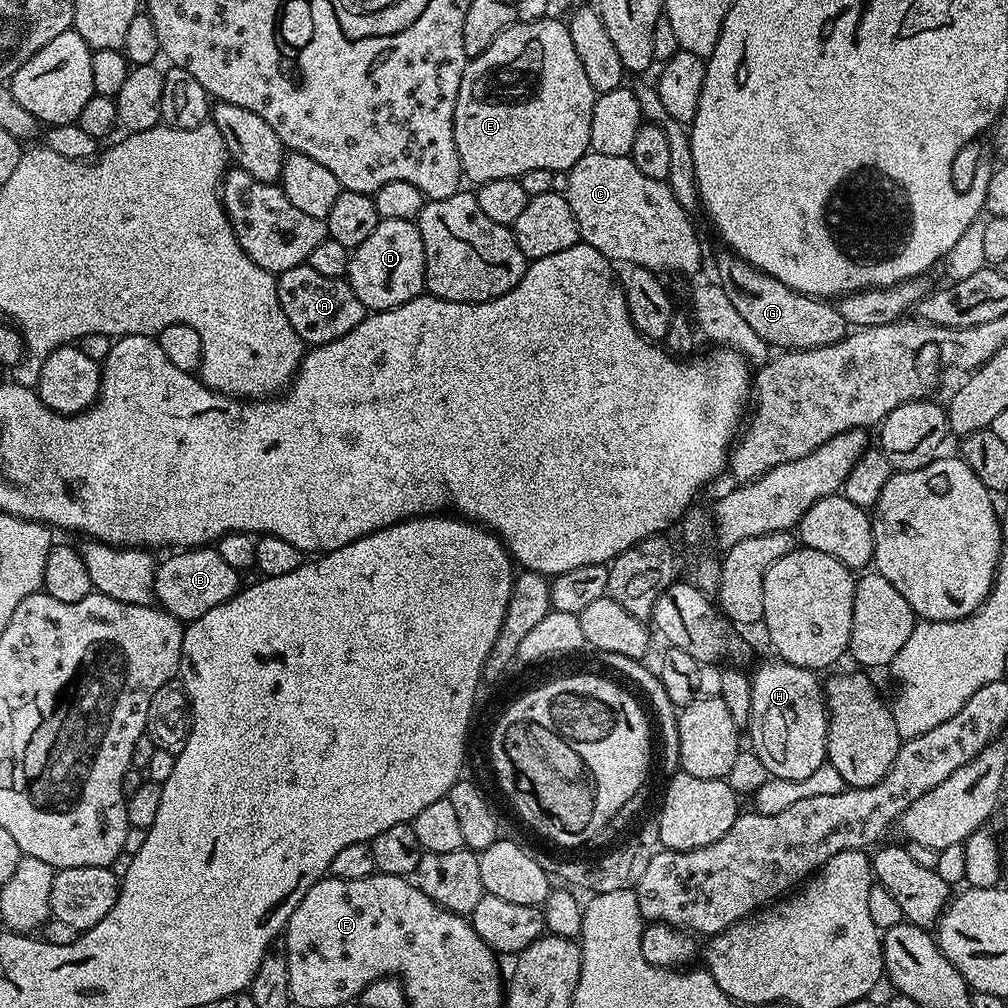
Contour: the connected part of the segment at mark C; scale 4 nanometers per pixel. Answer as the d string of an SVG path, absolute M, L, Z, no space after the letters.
M587 151L582 158L578 158L578 162L574 162L574 166L567 169L568 189L566 195L570 202L570 210L574 210L574 218L578 222L578 230L580 231L580 239L585 244L594 246L594 250L601 252L606 259L613 262L621 260L624 266L635 266L637 268L650 268L657 274L665 274L664 272L681 272L684 276L692 276L700 268L700 263L704 260L704 252L700 249L700 236L696 233L696 228L692 225L689 213L674 198L671 188L663 180L655 180L654 178L646 178L646 174L642 174L642 170L638 170L638 166L634 166L631 156L611 156L610 154L598 154L594 151Z

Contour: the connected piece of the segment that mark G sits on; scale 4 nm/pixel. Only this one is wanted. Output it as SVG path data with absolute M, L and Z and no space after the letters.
M735 254L727 255L722 257L716 264L716 272L720 275L718 283L729 295L735 309L742 314L743 318L746 318L747 325L769 346L775 346L780 350L824 348L827 344L837 344L837 342L844 339L846 321L842 318L839 307L835 303L824 298L805 296L802 292L796 292L792 288L788 288L781 280L775 280L773 276L767 276L766 273L755 268L752 264L747 264L742 257Z

